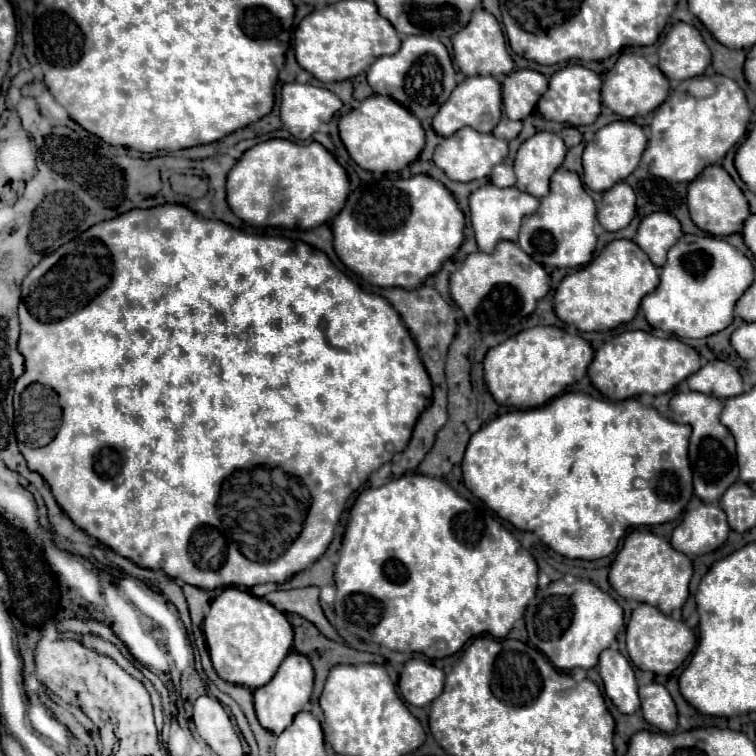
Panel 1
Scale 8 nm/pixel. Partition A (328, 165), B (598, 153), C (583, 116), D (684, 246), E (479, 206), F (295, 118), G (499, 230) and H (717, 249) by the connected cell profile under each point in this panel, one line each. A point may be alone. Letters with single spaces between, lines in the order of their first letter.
A
B
C
D H
E G
F

